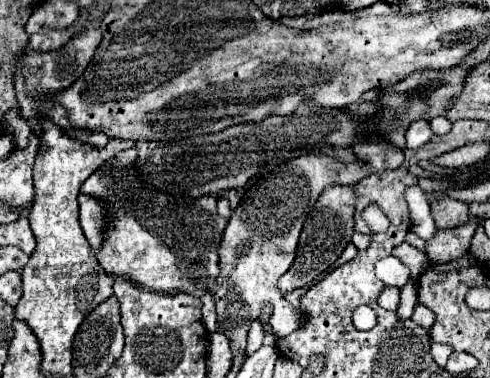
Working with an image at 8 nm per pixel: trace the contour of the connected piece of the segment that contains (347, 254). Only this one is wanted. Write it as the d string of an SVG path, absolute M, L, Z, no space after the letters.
M350 242L342 252L339 259L337 259L337 261L335 261L335 263L333 263L333 265L331 265L331 267L329 267L329 269L327 269L325 273L329 273L337 269L341 265L345 264L346 262L349 262L351 259L356 257L357 253L358 253L357 248L352 242Z

